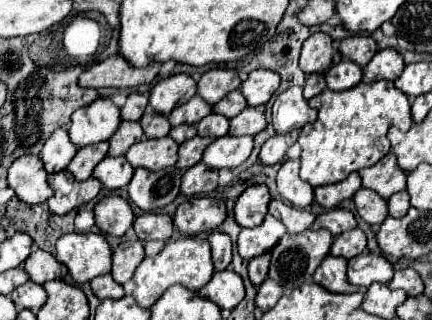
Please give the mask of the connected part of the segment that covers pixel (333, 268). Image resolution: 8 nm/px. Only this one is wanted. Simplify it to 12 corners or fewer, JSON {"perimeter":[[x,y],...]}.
{"perimeter":[[327,255],[313,279],[333,293],[357,291],[347,259]]}

